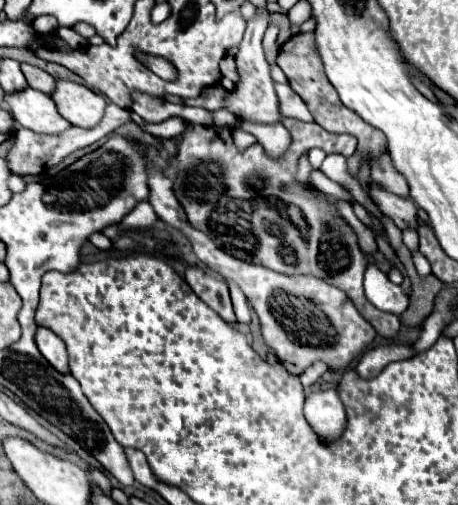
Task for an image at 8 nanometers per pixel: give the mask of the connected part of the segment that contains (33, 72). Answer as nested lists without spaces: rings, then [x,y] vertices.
[[[22,63],[20,67],[22,67],[22,73],[24,73],[24,77],[32,89],[38,89],[46,95],[50,95],[54,91],[54,77],[52,75],[48,75],[46,71],[42,71],[34,65],[28,65],[28,63]]]

